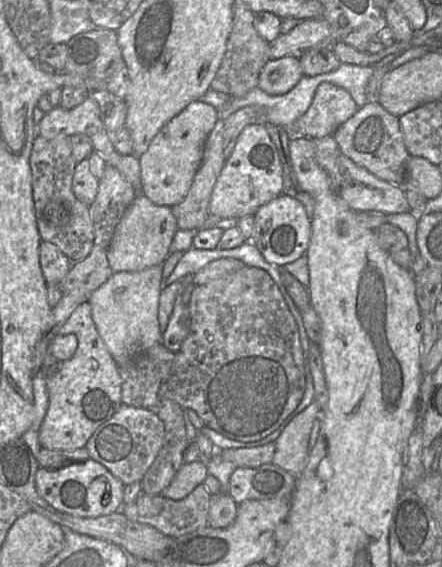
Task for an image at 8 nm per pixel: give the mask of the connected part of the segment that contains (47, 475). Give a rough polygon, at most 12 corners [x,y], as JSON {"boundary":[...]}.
{"boundary":[[88,458],[39,467],[39,495],[60,512],[119,511],[124,484]]}

